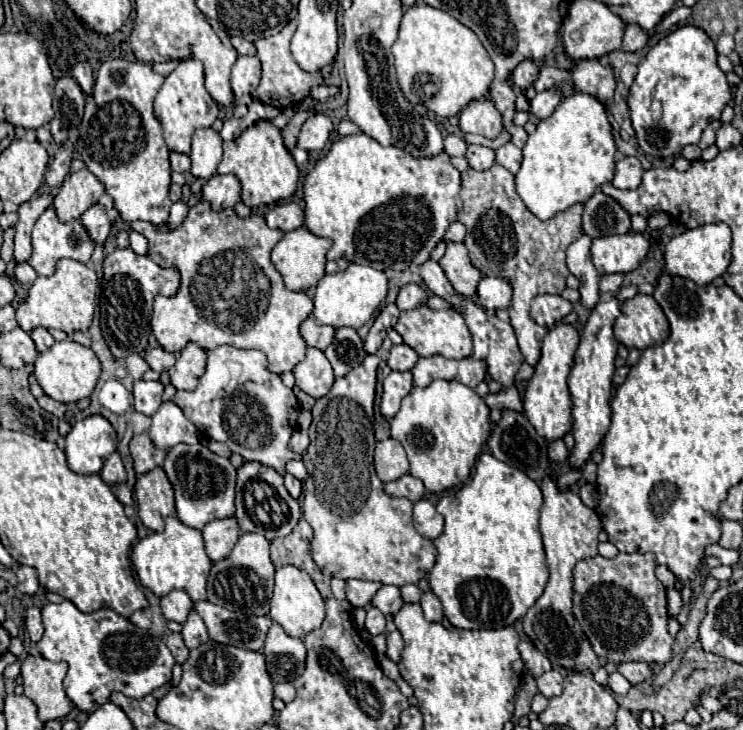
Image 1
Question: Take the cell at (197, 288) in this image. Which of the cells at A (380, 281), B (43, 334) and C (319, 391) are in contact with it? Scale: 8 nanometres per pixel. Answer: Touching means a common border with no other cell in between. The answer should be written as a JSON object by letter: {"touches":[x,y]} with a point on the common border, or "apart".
{"A":{"touches":[313,306]},"B":"apart","C":{"touches":[302,360]}}

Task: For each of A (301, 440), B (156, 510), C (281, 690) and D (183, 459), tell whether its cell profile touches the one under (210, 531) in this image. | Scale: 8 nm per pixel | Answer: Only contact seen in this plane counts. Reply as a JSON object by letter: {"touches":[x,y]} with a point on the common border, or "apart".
{"A":"apart","B":"apart","C":"apart","D":{"touches":[217,519]}}

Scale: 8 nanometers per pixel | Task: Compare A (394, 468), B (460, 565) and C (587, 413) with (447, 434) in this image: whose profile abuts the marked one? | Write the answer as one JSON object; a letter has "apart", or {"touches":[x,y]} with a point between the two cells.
{"A":{"touches":[404,451]},"B":{"touches":[469,477]},"C":"apart"}

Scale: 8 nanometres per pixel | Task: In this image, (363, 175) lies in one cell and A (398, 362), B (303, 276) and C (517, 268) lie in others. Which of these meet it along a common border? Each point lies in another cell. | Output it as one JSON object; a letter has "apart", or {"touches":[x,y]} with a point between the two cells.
{"A":"apart","B":{"touches":[321,236]},"C":{"touches":[459,196]}}

